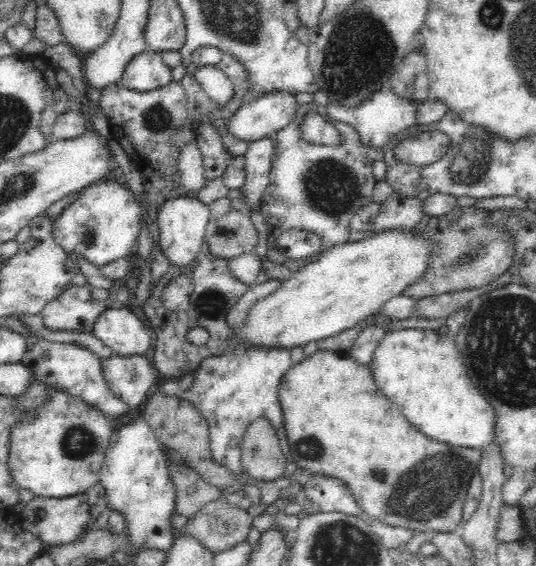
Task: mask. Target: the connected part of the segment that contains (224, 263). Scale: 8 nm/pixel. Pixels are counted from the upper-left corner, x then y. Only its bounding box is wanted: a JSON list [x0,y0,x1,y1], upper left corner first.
[143,241,248,377]

